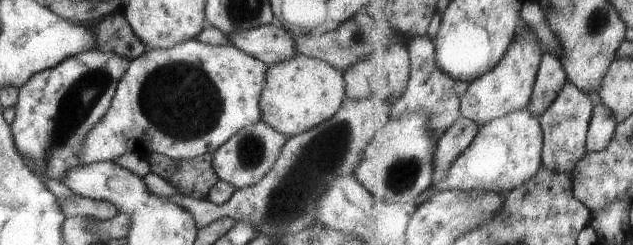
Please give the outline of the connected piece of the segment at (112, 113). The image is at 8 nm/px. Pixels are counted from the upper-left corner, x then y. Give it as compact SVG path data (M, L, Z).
M195 38L177 43L167 50L147 50L136 59L129 61L128 67L123 71L122 77L117 83L114 95L110 100L105 114L99 119L97 124L91 127L90 132L85 133L83 142L79 147L79 154L77 155L79 164L86 165L101 161L114 161L116 157L126 152L136 152L142 157L146 157L149 153L154 152L173 160L189 160L203 153L212 154L219 145L222 145L222 142L232 137L233 133L236 133L236 131L242 129L244 126L260 121L259 97L264 87L265 71L267 67L268 66L264 62L249 56L247 53L236 49L230 44L225 46L211 46L200 43Z

